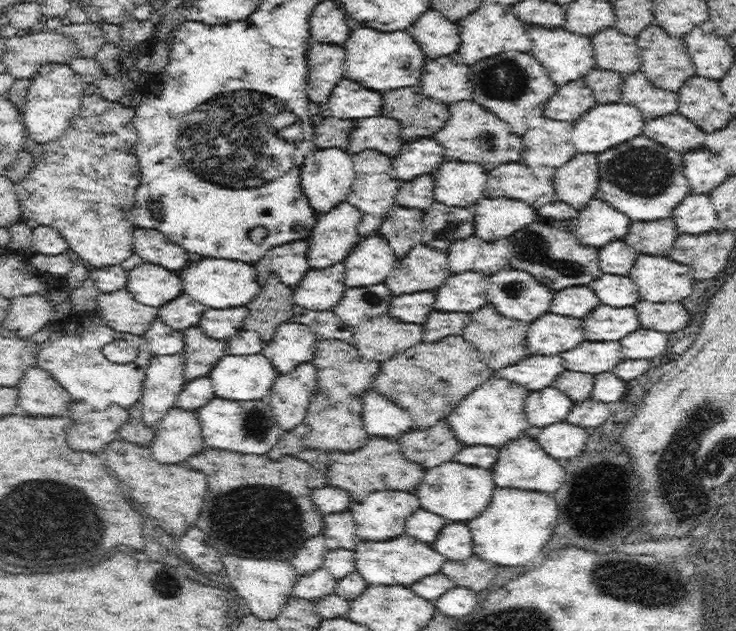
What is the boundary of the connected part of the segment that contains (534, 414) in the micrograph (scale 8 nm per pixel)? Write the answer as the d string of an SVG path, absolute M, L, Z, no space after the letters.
M552 385L542 390L530 391L526 402L526 416L532 426L545 426L564 421L573 406L572 400Z

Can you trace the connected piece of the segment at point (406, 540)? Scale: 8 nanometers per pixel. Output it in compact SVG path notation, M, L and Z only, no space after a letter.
M400 534L388 541L359 541L355 546L356 570L364 577L368 585L406 585L420 579L441 572L442 565L446 561L431 545L406 534Z

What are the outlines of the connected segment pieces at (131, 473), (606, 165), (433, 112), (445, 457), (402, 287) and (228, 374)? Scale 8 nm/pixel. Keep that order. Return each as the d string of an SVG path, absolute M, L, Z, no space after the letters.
M122 438L112 440L106 448L108 454L108 466L114 468L116 476L128 484L130 496L136 502L150 502L146 504L146 512L162 526L158 530L166 532L166 537L173 543L186 534L188 528L192 528L198 522L202 502L208 490L208 480L198 470L188 470L185 463L160 464L152 454L150 446L134 444Z
M644 133L623 142L620 146L614 146L614 148L598 154L598 168L600 180L595 198L603 200L615 210L628 215L631 222L651 222L668 218L676 206L679 206L684 198L692 194L692 187L684 174L682 155L667 146L650 140Z
M420 86L384 92L382 98L384 108L380 114L402 122L401 137L405 142L434 137L448 122L448 105L432 97L422 96Z
M446 420L426 430L408 432L400 440L400 452L408 460L424 464L428 468L440 466L452 460L460 450L462 450L462 444L456 440Z
M416 244L406 258L400 260L396 270L385 278L385 285L394 295L412 294L420 290L434 290L450 276L447 251Z
M260 353L244 354L244 356L223 356L209 372L209 377L212 381L216 397L246 402L267 400L279 374L275 366L270 362L270 359L264 356L263 353Z

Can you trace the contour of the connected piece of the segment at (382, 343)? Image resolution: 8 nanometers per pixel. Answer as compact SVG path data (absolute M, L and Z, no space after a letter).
M383 315L384 318L374 318L366 321L364 328L354 328L354 346L359 350L362 358L384 362L396 356L398 350L406 350L410 344L410 336L414 336L414 346L418 334L424 334L424 326L418 324L404 324L396 318Z

